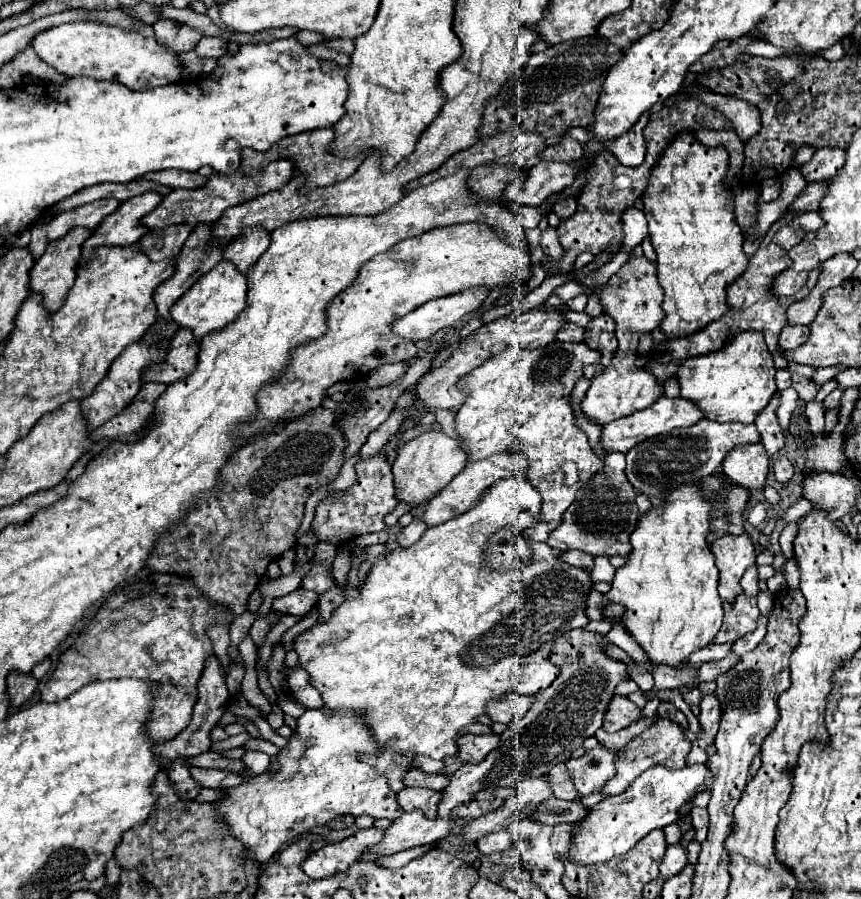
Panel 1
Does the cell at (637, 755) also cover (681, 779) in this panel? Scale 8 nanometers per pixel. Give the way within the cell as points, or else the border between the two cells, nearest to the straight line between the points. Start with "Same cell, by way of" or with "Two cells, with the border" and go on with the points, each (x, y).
Two cells, with the border (607, 796), (614, 796), (625, 792), (645, 770), (650, 770), (653, 766), (661, 765), (669, 770), (674, 770), (684, 768), (686, 765)

